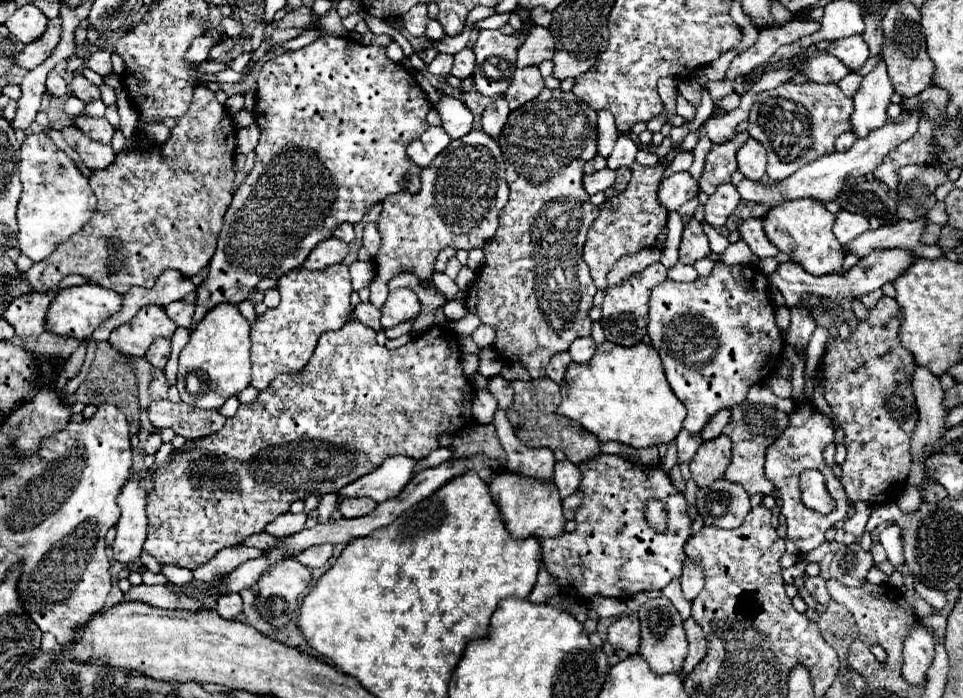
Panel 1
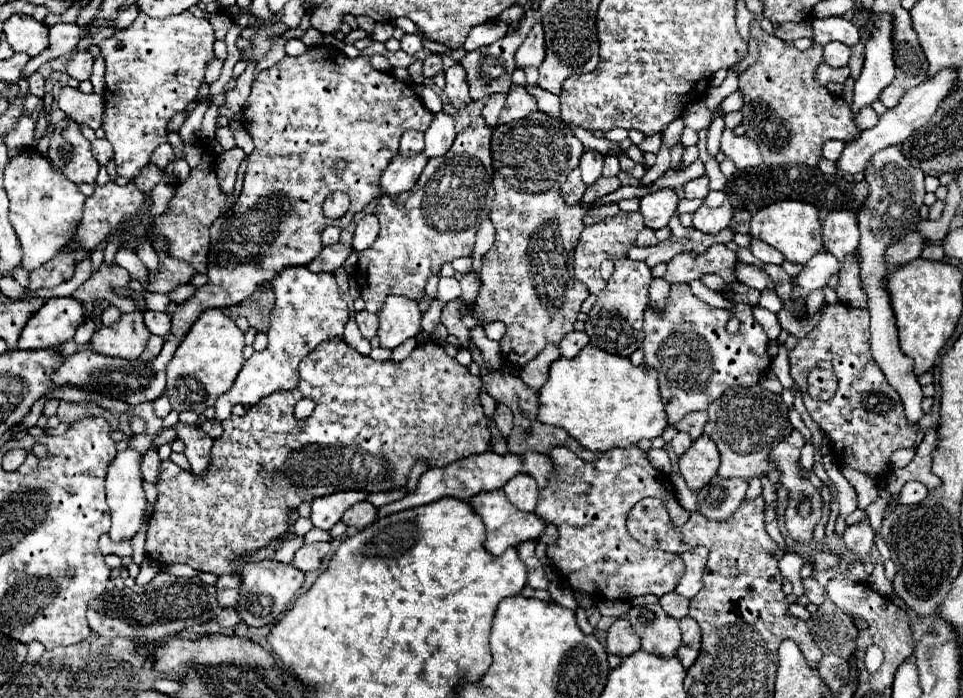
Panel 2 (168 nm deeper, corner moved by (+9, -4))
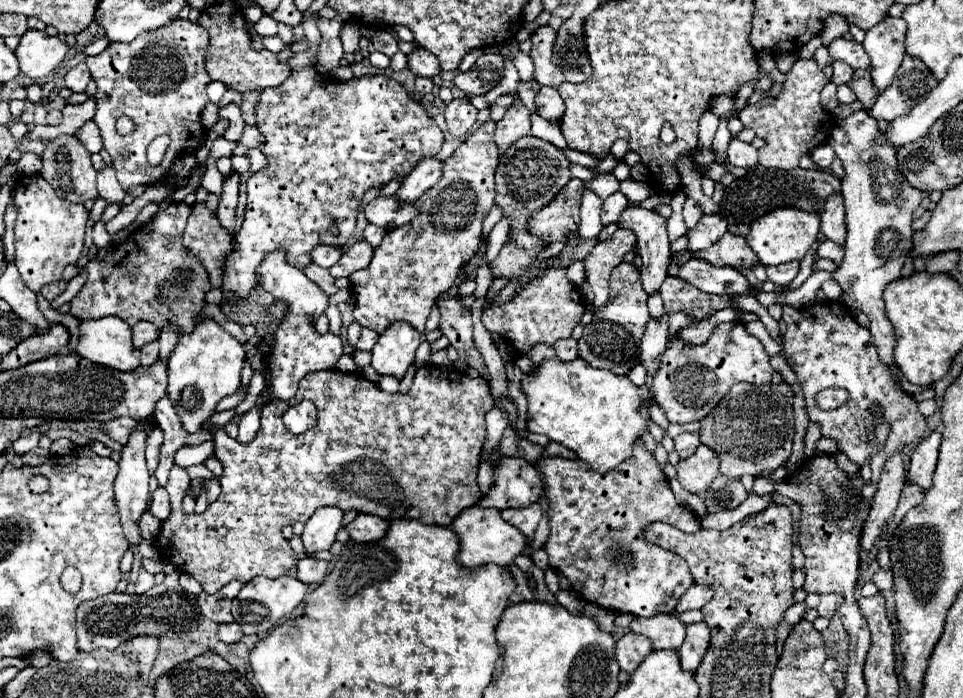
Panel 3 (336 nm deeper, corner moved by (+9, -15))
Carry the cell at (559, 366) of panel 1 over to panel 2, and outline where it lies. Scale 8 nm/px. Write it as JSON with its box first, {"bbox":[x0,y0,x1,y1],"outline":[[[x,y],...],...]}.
{"bbox":[521,345,561,391],"outline":[[[547,345],[533,361],[529,361],[523,369],[521,369],[521,379],[525,385],[529,385],[531,389],[539,391],[545,381],[547,381],[547,373],[549,373],[549,365],[559,359],[561,353],[559,353],[559,347],[557,345]]]}

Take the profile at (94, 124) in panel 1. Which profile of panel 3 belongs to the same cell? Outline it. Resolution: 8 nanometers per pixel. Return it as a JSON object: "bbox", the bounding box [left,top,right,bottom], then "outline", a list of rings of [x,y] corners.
{"bbox":[97,166,125,202],"outline":[[[105,166],[97,172],[97,190],[99,190],[99,196],[105,198],[107,202],[121,202],[123,200],[125,192],[115,178],[113,166]]]}

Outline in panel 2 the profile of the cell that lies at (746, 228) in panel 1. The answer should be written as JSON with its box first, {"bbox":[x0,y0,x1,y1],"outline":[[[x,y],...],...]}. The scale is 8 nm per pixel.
{"bbox":[751,239,785,265],"outline":[[[753,239],[751,243],[751,253],[763,261],[763,263],[773,263],[773,265],[781,265],[785,261],[785,257],[781,257],[781,253],[777,253],[777,249],[771,249],[769,245],[763,245],[759,239]]]}

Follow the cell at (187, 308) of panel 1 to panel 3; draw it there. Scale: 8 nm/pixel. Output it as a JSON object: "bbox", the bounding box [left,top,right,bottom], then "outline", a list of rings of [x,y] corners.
{"bbox":[133,322,159,348],"outline":[[[141,322],[141,324],[133,326],[133,344],[137,348],[141,348],[141,346],[145,346],[145,344],[157,340],[157,338],[159,338],[159,332],[157,332],[157,328],[153,324]]]}

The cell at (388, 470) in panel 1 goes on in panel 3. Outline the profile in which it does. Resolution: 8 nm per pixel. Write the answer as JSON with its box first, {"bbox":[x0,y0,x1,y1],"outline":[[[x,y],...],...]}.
{"bbox":[303,506,345,552],"outline":[[[335,506],[319,508],[305,524],[303,530],[303,544],[307,552],[329,550],[337,540],[337,532],[343,528],[345,512]]]}

